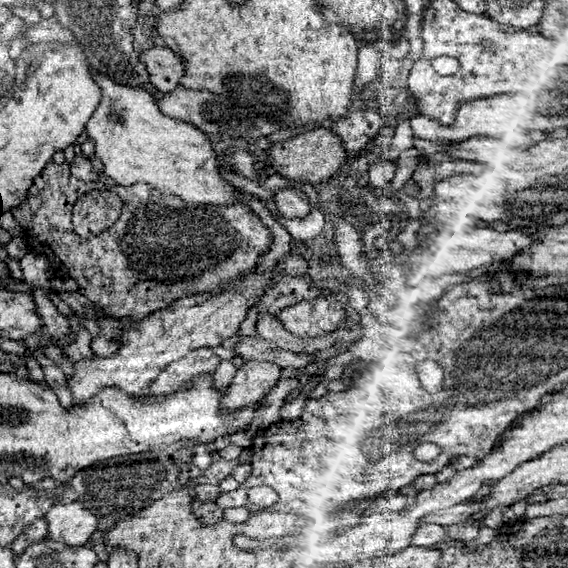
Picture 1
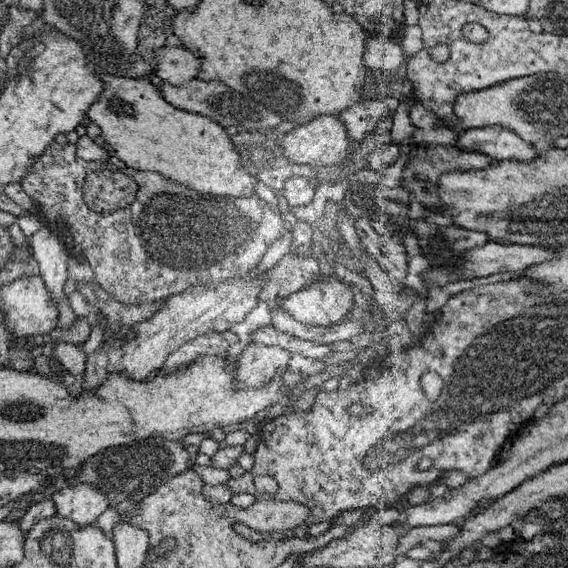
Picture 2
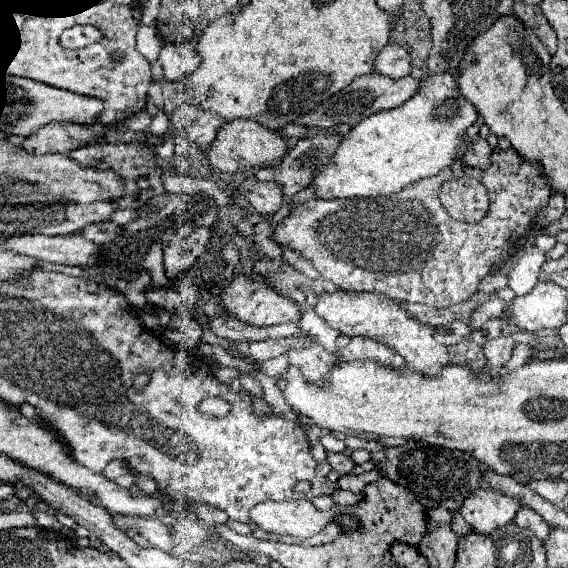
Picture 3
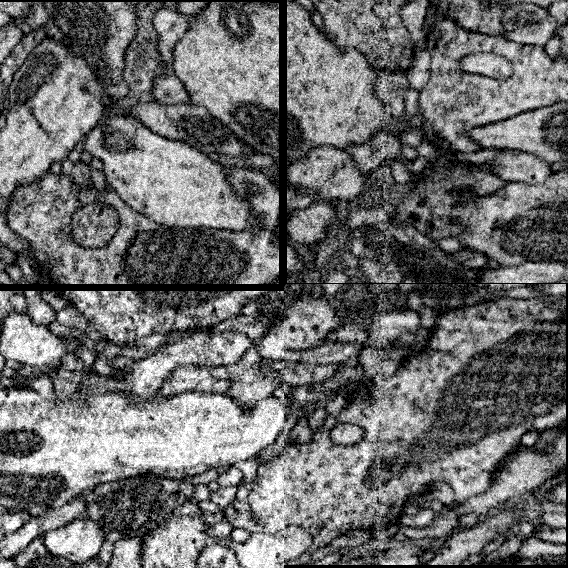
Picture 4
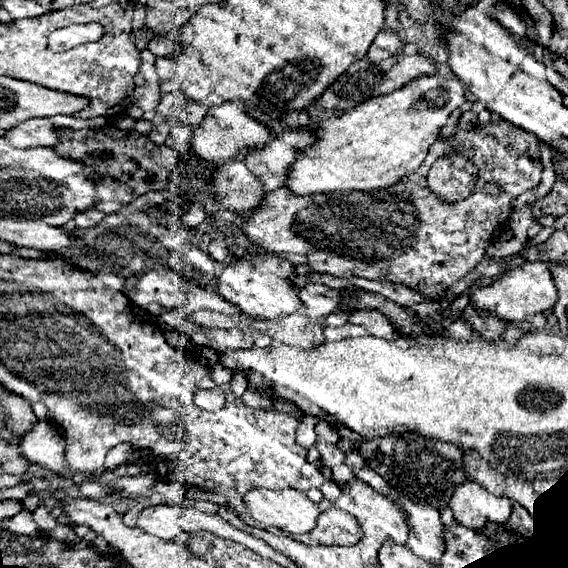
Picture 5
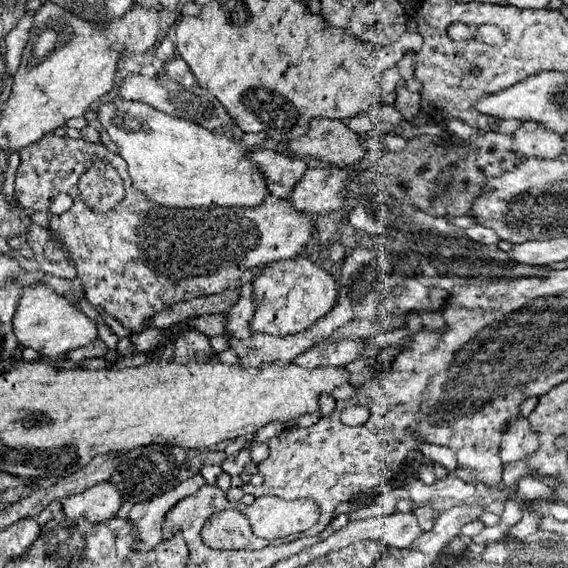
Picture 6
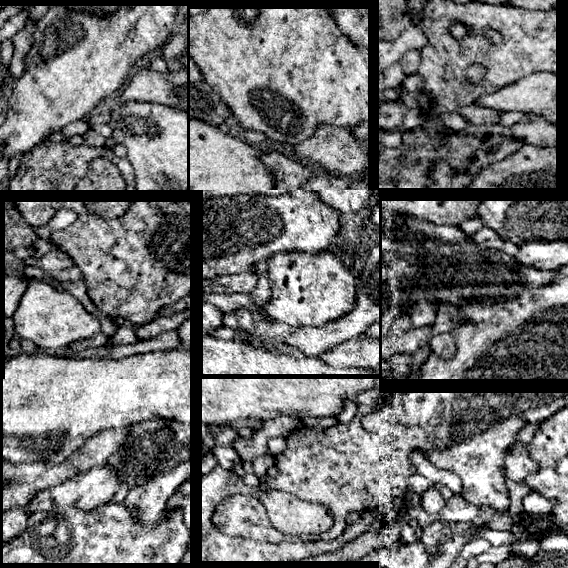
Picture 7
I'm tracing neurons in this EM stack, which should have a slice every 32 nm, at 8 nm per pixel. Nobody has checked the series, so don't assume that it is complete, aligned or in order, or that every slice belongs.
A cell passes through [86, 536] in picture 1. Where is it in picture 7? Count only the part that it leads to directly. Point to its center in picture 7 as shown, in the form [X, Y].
[94, 488]

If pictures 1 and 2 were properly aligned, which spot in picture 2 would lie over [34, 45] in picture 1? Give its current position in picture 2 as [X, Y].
[24, 42]

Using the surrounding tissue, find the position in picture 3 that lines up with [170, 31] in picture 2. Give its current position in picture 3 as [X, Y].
[403, 26]

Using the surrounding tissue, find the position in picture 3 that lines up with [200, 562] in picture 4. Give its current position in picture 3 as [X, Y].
[361, 528]

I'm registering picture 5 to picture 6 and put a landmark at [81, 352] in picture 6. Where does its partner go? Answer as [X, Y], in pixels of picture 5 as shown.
[488, 321]

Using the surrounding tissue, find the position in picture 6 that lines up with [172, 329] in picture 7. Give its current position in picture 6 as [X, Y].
[169, 340]

